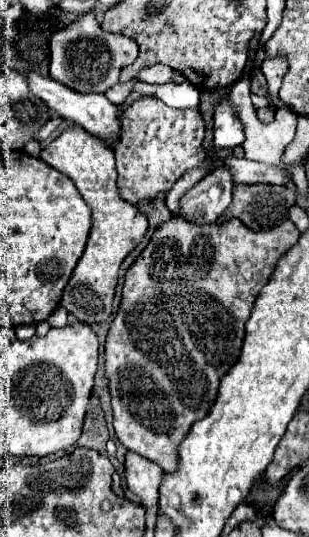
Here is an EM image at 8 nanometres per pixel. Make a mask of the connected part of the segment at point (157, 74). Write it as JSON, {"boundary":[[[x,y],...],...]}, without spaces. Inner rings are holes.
{"boundary":[[[156,64],[138,71],[136,79],[150,81],[151,84],[166,84],[172,79],[172,69],[166,65]]]}

